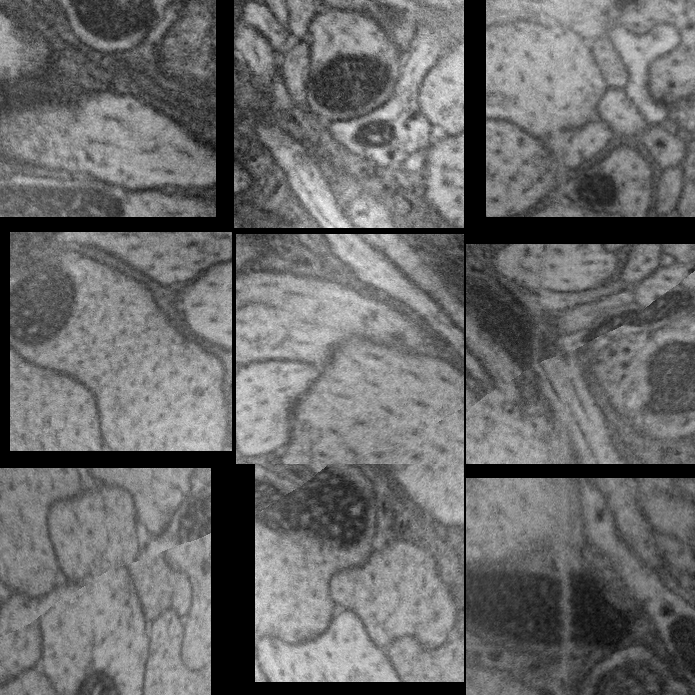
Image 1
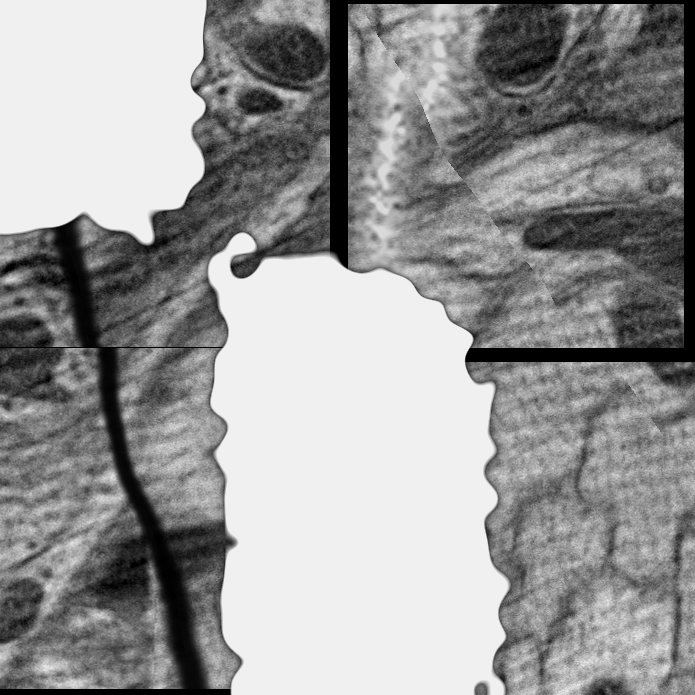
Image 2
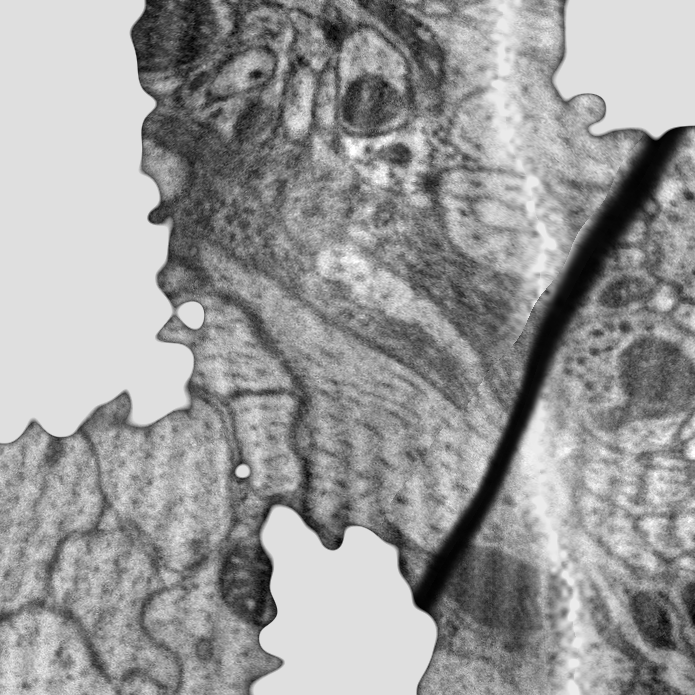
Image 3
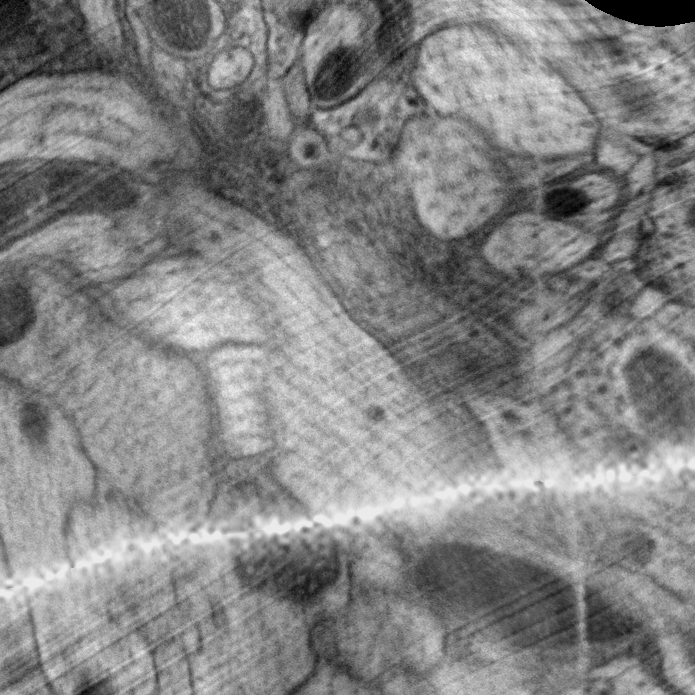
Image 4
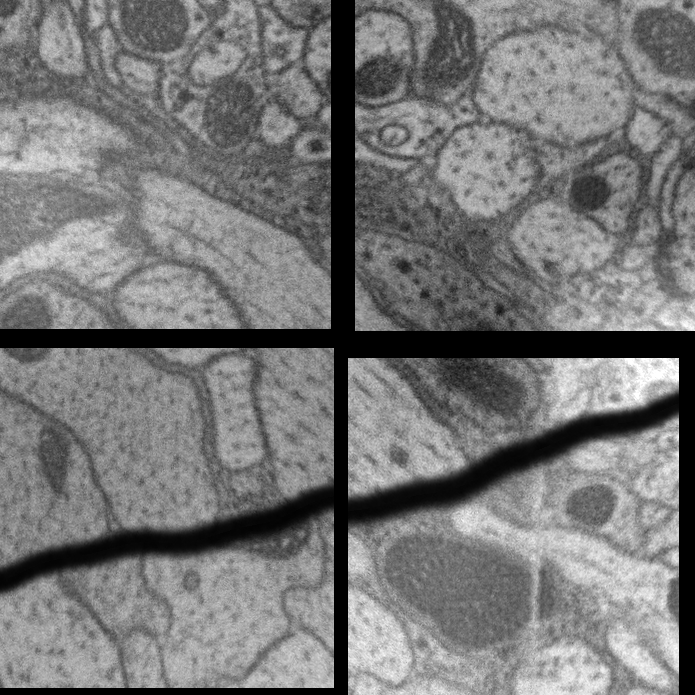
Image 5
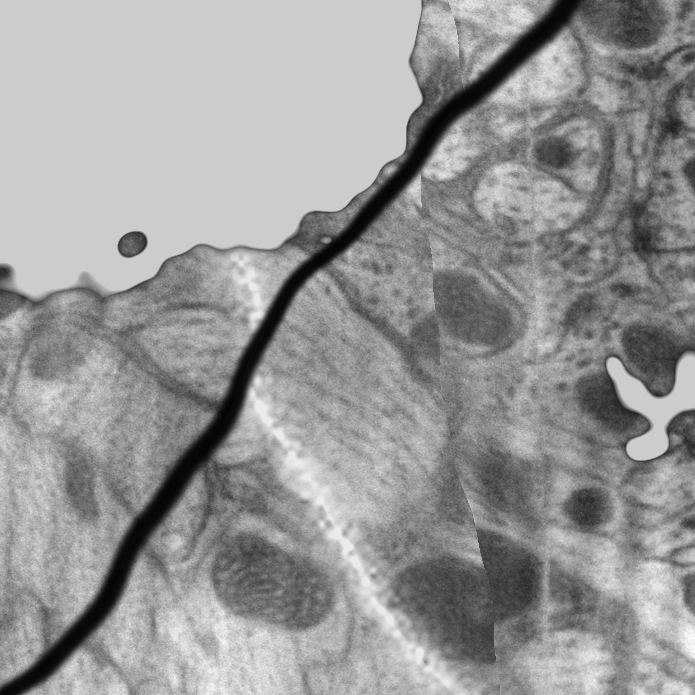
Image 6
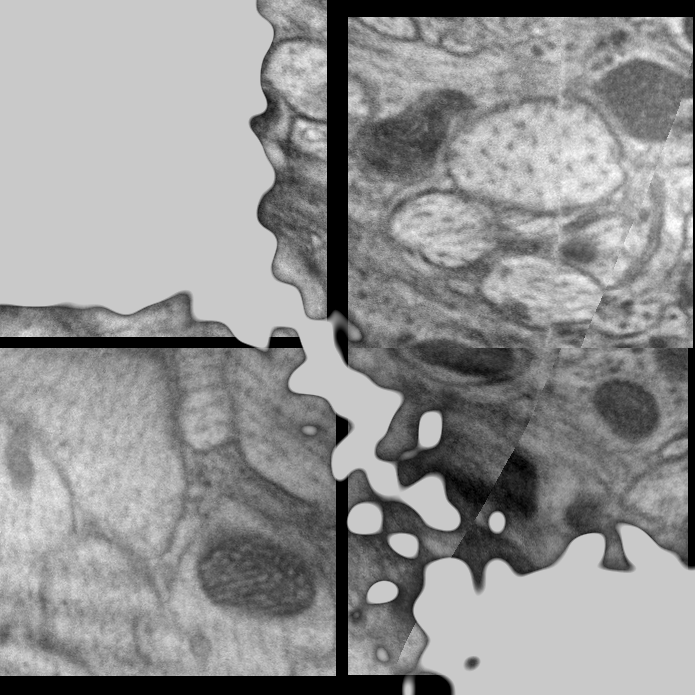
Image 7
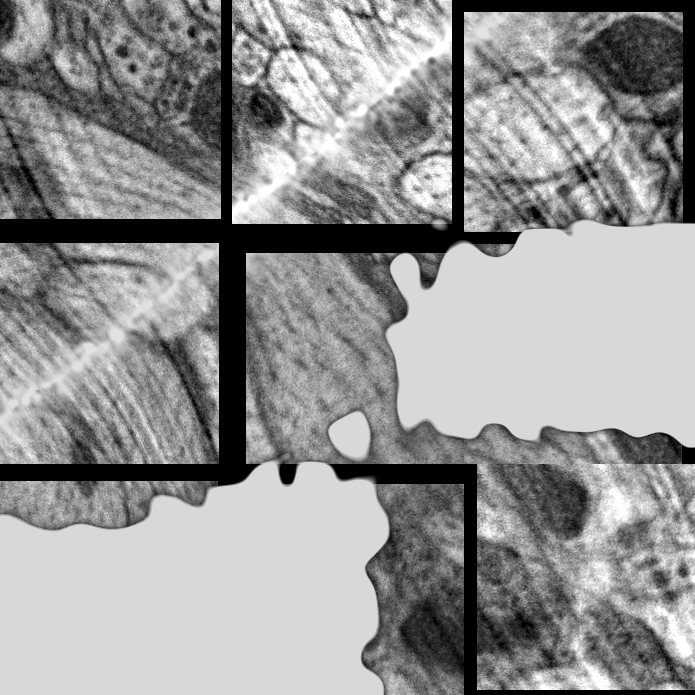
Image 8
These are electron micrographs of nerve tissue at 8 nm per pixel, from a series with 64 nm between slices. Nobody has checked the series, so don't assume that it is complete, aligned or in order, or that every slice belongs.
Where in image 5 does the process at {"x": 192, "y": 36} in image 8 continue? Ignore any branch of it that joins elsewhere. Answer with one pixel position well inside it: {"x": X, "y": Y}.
{"x": 153, "y": 16}

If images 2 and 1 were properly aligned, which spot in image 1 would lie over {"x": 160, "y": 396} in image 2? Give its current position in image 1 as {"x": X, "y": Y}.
{"x": 519, "y": 409}

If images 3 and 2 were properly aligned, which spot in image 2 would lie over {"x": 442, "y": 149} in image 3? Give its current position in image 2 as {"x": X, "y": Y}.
{"x": 213, "y": 90}

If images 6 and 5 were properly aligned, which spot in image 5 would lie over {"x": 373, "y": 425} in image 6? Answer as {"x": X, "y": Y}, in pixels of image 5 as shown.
{"x": 382, "y": 473}

